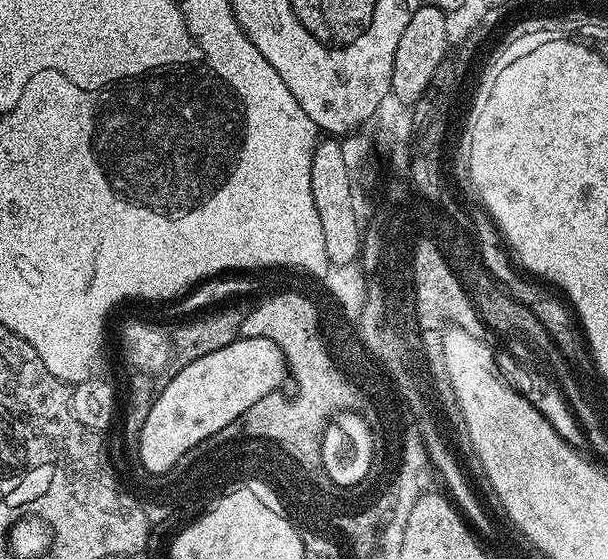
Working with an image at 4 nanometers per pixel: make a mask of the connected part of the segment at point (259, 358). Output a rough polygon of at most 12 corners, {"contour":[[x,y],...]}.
{"contour":[[234,339],[185,365],[153,401],[138,466],[181,453],[280,390],[287,359]]}

